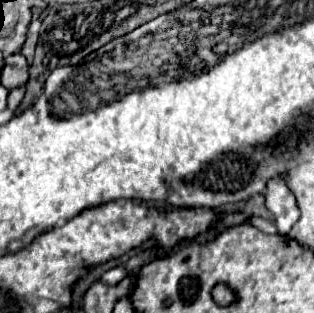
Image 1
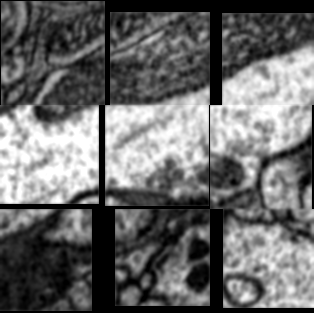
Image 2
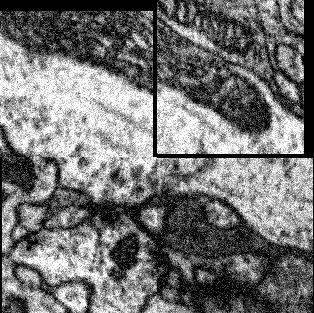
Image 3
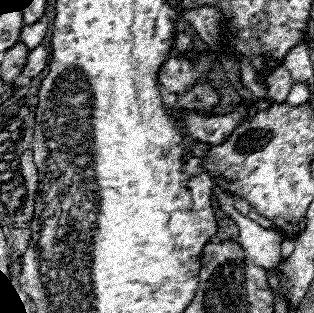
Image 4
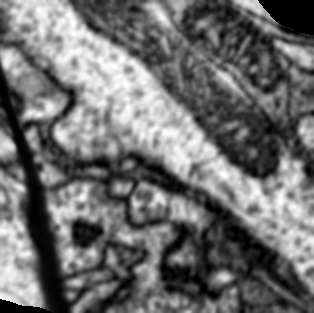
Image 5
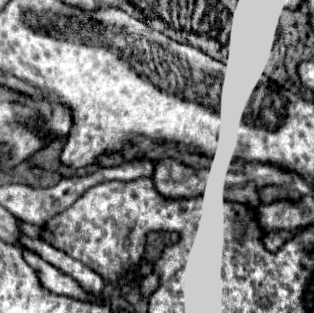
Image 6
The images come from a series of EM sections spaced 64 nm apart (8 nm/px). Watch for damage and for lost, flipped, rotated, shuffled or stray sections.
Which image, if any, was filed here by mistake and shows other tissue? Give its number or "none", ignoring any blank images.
none

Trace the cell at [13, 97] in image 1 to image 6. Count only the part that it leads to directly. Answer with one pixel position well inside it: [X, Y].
[311, 71]

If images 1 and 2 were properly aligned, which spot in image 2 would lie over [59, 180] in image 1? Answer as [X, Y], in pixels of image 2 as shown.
[53, 175]

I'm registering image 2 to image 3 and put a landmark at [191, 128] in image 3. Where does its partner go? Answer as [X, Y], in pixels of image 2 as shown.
[116, 129]

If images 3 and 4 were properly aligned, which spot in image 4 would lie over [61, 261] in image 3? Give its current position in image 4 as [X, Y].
[292, 192]

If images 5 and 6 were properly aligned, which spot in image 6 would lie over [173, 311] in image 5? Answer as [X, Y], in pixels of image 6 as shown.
[245, 282]

